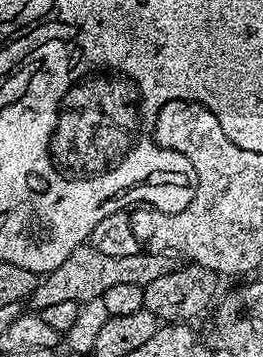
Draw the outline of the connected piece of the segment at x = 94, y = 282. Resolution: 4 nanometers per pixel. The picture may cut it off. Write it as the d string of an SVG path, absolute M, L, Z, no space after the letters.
M83 244L61 266L46 273L40 279L37 290L33 290L29 304L36 313L41 314L45 306L53 306L60 302L77 302L79 305L103 297L105 290L124 282L133 286L146 288L149 282L154 282L165 270L165 264L159 261L158 251L140 250L137 254L125 254L125 258L113 258L113 254L101 254L101 250Z

